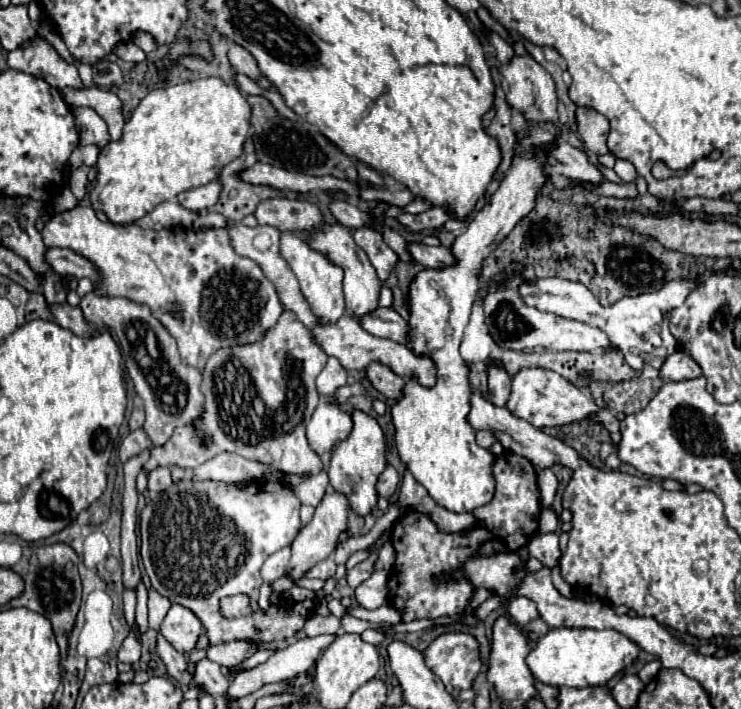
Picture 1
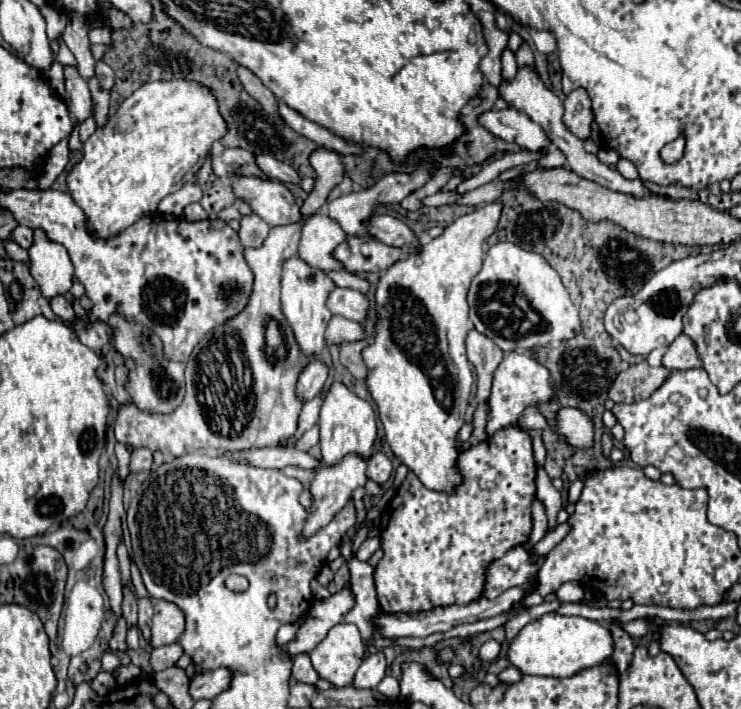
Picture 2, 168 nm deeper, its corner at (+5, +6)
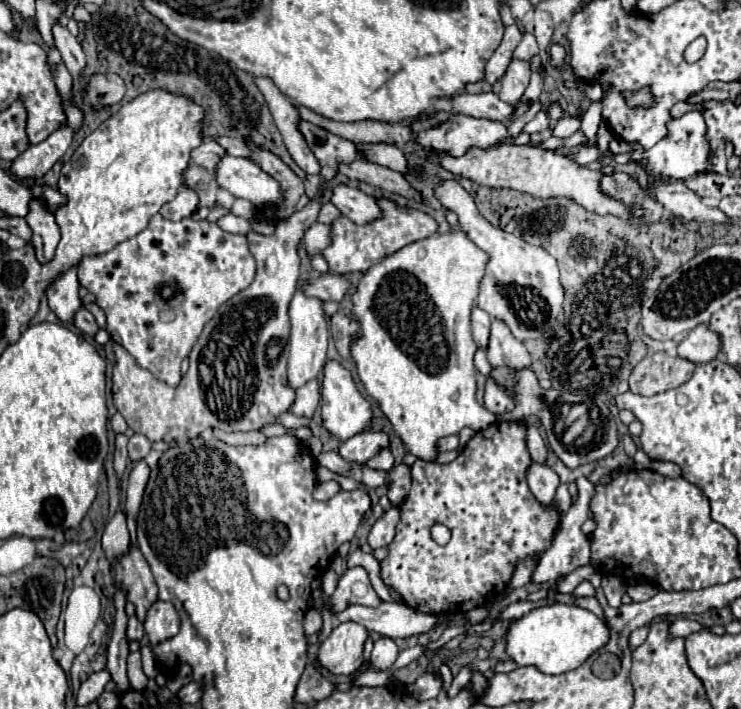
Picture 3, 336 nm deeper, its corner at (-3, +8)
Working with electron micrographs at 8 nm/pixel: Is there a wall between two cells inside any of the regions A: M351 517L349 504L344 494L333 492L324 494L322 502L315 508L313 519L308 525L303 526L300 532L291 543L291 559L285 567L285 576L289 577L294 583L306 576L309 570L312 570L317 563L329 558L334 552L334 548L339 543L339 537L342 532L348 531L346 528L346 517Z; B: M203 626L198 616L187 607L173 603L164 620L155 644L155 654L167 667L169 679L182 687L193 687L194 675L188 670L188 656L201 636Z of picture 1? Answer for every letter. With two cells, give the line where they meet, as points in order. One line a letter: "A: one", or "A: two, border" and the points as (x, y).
A: one
B: two, border (159, 634), (177, 650), (186, 654)

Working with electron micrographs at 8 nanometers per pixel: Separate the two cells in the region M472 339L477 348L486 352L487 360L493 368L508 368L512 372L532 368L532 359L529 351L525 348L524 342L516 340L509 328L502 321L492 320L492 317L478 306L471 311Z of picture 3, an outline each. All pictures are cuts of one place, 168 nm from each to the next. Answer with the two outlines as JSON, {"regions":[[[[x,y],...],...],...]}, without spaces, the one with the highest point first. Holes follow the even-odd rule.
{"regions":[[[[478,306],[471,311],[472,339],[477,348],[486,352],[489,346],[492,317]]],[[[492,320],[487,360],[493,368],[508,368],[512,372],[532,368],[532,359],[524,342],[516,340],[502,321]]]]}

